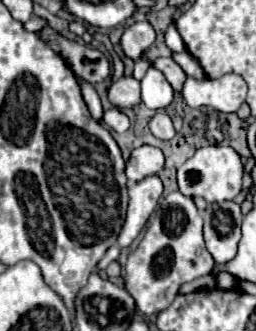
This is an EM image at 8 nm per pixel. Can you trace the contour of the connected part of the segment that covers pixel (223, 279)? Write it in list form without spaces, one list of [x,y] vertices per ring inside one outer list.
[[[219,271],[217,274],[217,287],[223,290],[231,290],[235,287],[238,279],[233,275]]]

